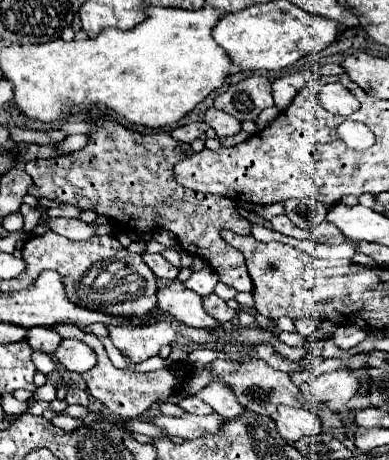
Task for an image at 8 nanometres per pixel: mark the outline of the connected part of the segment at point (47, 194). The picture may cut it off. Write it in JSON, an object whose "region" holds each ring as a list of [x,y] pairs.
{"region":[[[107,117],[99,119],[97,127],[101,129],[89,133],[89,145],[85,149],[65,157],[25,163],[23,169],[33,177],[29,193],[37,199],[79,205],[83,211],[95,207],[99,215],[107,215],[131,229],[145,231],[163,227],[175,233],[179,245],[187,253],[205,259],[219,275],[219,281],[237,291],[251,291],[253,283],[247,273],[243,253],[227,245],[219,235],[219,229],[249,235],[249,221],[239,215],[229,197],[185,189],[173,177],[173,161],[177,161],[177,157],[191,155],[191,145],[175,141],[169,133],[141,135]]]}

